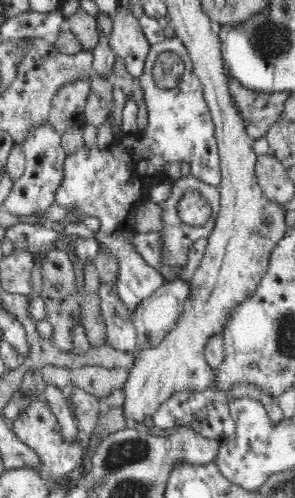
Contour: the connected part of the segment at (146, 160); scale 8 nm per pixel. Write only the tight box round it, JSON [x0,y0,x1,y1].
[55,36,221,313]

